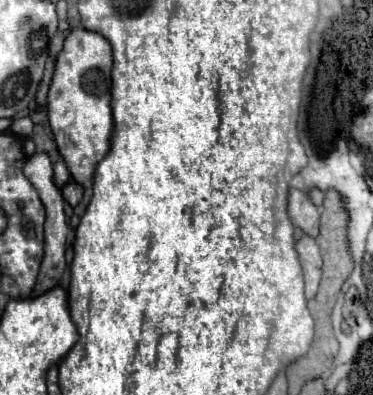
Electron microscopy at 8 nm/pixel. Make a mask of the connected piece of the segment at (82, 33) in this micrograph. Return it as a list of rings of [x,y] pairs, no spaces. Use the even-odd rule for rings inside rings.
[[[82,27],[72,29],[58,55],[56,71],[48,91],[48,121],[54,131],[56,145],[72,177],[84,188],[83,198],[74,208],[74,213],[79,217],[85,213],[93,195],[93,175],[96,165],[106,157],[110,149],[110,133],[114,127],[110,111],[110,69],[112,69],[110,43],[100,33]]]

